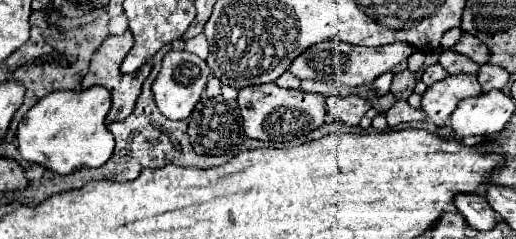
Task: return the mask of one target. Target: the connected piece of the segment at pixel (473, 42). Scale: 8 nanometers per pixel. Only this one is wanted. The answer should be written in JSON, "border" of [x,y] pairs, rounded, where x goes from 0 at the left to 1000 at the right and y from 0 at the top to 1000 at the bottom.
{"border":[[[907,142],[895,151],[895,167],[880,192],[880,209],[907,234],[911,251],[919,251],[930,276],[942,268],[950,243],[950,209],[942,201],[942,184],[934,184],[934,167],[926,167],[922,151],[907,151]]]}

